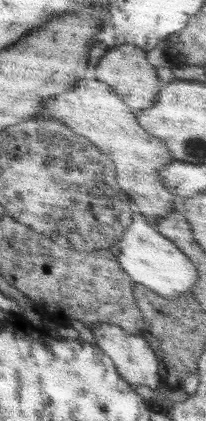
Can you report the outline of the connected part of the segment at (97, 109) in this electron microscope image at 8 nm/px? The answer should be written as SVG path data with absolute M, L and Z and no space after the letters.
M81 79L71 91L48 100L41 111L43 116L59 120L75 133L89 137L88 140L95 147L111 158L119 177L117 183L127 191L127 197L132 199L149 221L155 222L155 219L167 217L171 211L175 211L176 195L169 192L159 171L176 159L173 159L163 140L139 127L135 111L107 83Z

